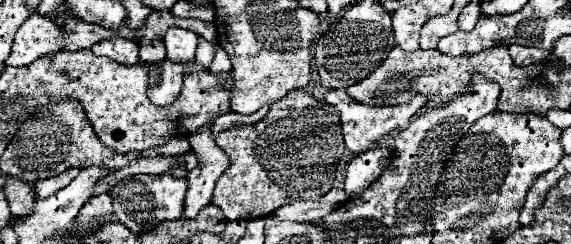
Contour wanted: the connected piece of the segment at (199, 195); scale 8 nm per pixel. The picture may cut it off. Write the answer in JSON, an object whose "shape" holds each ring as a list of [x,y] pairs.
{"shape":[[[208,122],[189,138],[191,148],[195,148],[195,154],[199,156],[199,168],[189,174],[189,190],[183,210],[185,218],[195,218],[203,206],[211,204],[215,182],[229,168],[227,154],[217,146],[212,135],[213,123]]]}

